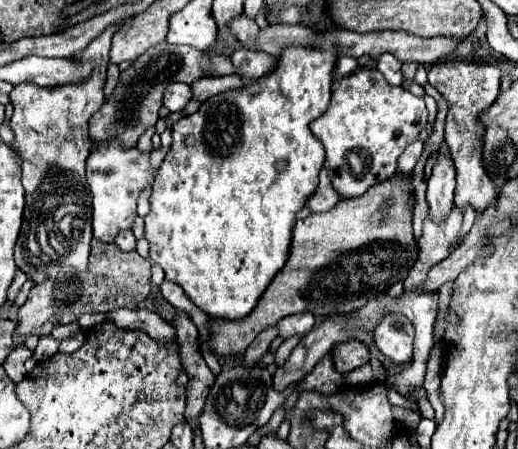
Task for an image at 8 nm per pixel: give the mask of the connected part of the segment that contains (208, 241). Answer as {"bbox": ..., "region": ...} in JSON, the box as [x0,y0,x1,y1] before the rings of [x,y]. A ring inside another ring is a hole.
{"bbox":[145,45,337,319],"region":[[[287,45],[283,53],[277,57],[275,69],[251,81],[243,89],[237,91],[227,91],[219,93],[187,117],[181,117],[173,127],[173,143],[169,153],[165,155],[161,167],[157,169],[155,175],[155,185],[153,185],[153,195],[151,195],[151,211],[145,215],[145,239],[149,241],[149,255],[151,259],[165,271],[165,279],[175,281],[183,287],[187,297],[201,307],[211,319],[243,319],[245,315],[251,313],[251,309],[257,305],[261,293],[267,289],[275,273],[285,265],[287,255],[289,255],[289,243],[291,243],[291,229],[295,225],[295,213],[303,207],[305,199],[313,193],[317,187],[317,175],[323,167],[325,161],[325,149],[317,137],[313,137],[309,123],[317,119],[329,105],[331,99],[331,83],[333,83],[333,67],[337,61],[337,53],[331,51],[317,51],[315,47],[297,47],[297,45]]]}

